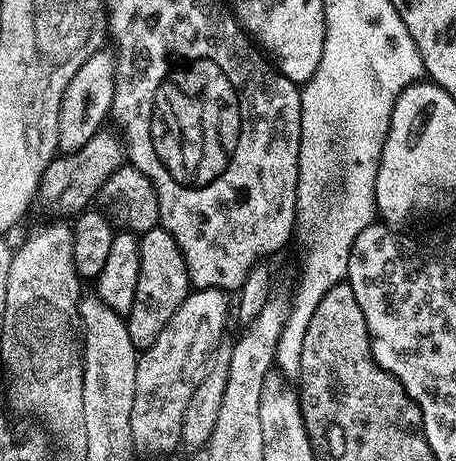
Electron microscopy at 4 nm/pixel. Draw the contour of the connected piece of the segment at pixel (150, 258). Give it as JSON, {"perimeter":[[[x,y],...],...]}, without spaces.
{"perimeter":[[[158,225],[140,234],[140,267],[139,280],[136,283],[135,300],[126,317],[128,334],[135,343],[148,343],[169,325],[171,316],[183,303],[183,299],[191,291],[185,260],[175,239],[166,229]]]}

